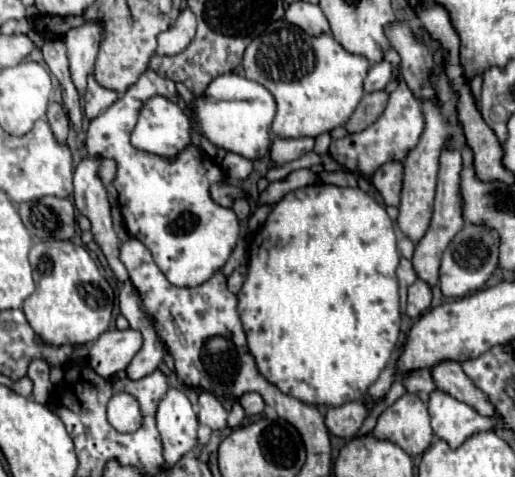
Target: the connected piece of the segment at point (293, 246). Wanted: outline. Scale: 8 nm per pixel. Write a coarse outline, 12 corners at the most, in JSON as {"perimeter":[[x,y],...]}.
{"perimeter":[[288,192],[240,318],[306,404],[364,398],[400,336],[394,222]]}

